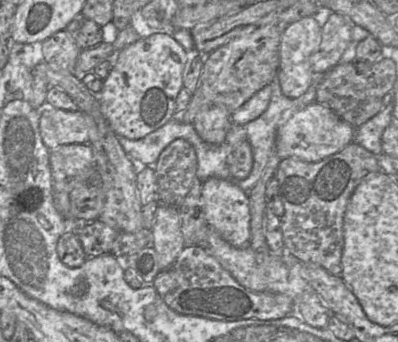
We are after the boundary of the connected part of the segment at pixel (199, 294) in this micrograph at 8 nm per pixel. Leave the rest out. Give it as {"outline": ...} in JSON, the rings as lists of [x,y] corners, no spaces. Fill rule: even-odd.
{"outline":[[[185,246],[172,266],[161,270],[151,284],[173,311],[224,322],[282,319],[294,307],[294,300],[286,295],[246,289],[202,246]]]}

